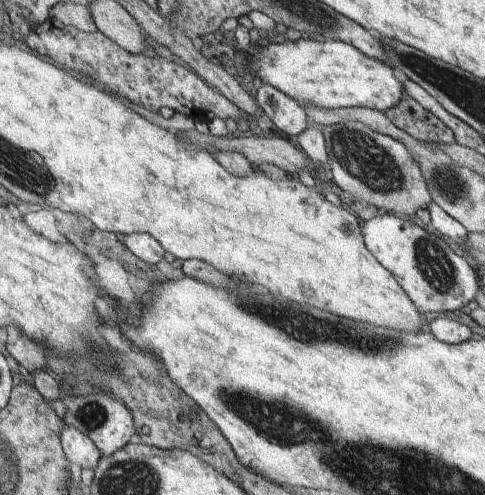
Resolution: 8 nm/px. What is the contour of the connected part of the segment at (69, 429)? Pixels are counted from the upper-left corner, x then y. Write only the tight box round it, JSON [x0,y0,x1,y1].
[61,424,101,469]

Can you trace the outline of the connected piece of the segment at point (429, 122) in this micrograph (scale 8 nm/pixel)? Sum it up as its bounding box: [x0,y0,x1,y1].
[384,94,455,144]

